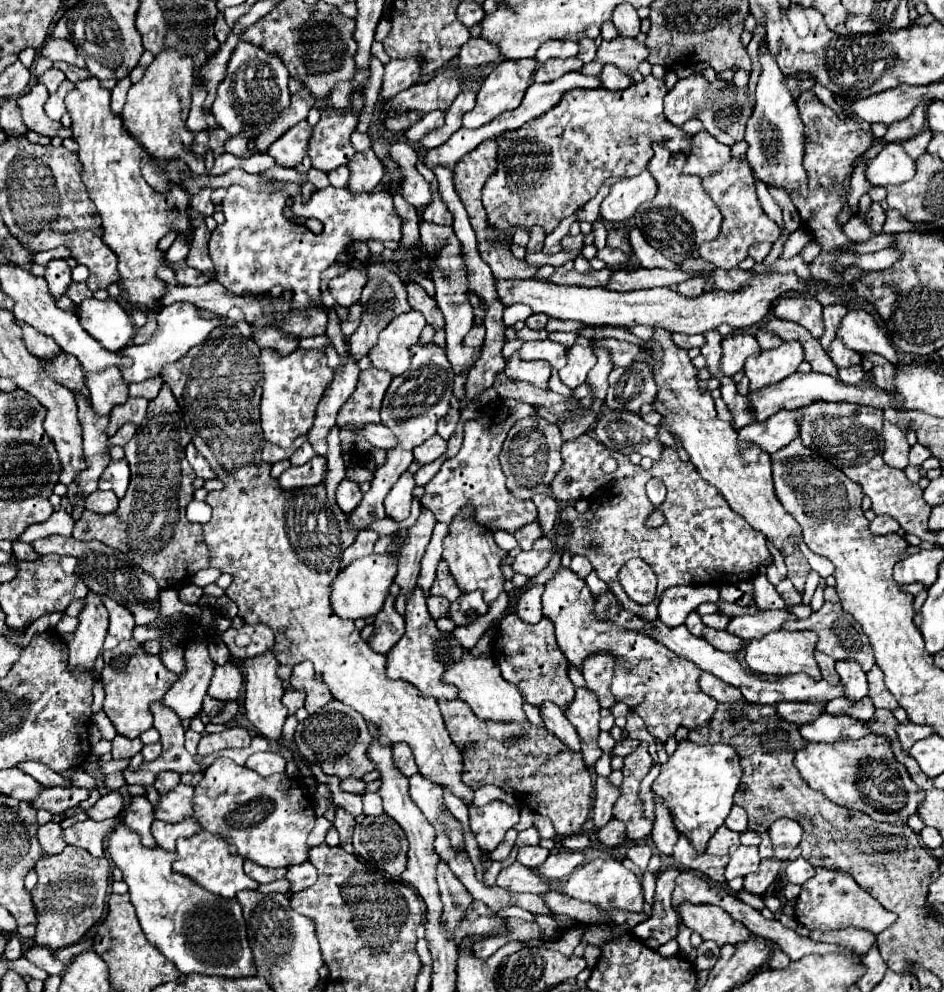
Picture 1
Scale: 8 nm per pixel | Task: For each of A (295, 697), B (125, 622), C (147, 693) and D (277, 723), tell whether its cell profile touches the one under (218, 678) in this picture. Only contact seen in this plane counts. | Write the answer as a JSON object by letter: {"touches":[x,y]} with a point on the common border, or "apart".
{"A":"apart","B":"apart","C":"apart","D":{"touches":[243,683]}}

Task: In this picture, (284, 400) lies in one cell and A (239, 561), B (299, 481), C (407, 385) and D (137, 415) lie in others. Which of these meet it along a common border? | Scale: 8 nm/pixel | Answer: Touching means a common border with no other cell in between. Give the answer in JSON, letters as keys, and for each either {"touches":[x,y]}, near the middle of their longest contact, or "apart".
{"A":{"touches":[261,397]},"B":"apart","C":"apart","D":"apart"}

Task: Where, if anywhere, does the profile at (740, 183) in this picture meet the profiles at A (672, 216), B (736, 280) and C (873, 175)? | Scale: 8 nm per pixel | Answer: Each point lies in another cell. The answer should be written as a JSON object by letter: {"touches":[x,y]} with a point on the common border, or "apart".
{"A":{"touches":[716,207]},"B":{"touches":[727,269]},"C":"apart"}

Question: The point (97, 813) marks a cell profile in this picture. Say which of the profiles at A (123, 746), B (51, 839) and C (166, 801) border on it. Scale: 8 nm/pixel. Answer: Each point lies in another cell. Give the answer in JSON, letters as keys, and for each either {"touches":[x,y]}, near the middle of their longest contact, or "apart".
{"A":"apart","B":"apart","C":"apart"}

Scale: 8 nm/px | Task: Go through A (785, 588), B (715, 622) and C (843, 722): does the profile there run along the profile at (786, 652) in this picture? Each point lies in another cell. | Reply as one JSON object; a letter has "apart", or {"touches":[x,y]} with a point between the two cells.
{"A":"apart","B":"apart","C":"apart"}

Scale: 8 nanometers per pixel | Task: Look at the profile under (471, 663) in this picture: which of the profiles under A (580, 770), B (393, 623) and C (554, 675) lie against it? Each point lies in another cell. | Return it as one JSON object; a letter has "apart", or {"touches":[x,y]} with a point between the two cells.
{"A":{"touches":[487,719]},"B":"apart","C":{"touches":[506,679]}}

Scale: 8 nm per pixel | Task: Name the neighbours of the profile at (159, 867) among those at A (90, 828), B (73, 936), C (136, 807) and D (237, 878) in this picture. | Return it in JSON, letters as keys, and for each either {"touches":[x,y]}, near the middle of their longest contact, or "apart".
{"A":{"touches":[107,838]},"B":{"touches":[110,860]},"C":{"touches":[137,834]},"D":{"touches":[195,881]}}

